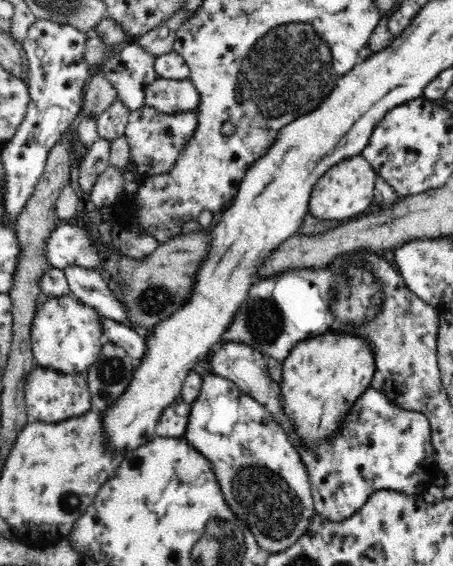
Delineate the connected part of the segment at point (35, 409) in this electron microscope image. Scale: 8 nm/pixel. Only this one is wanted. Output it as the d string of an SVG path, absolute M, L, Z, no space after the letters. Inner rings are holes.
M35 362L28 372L24 388L28 422L61 422L70 417L77 417L91 408L88 383L82 374L63 374Z

